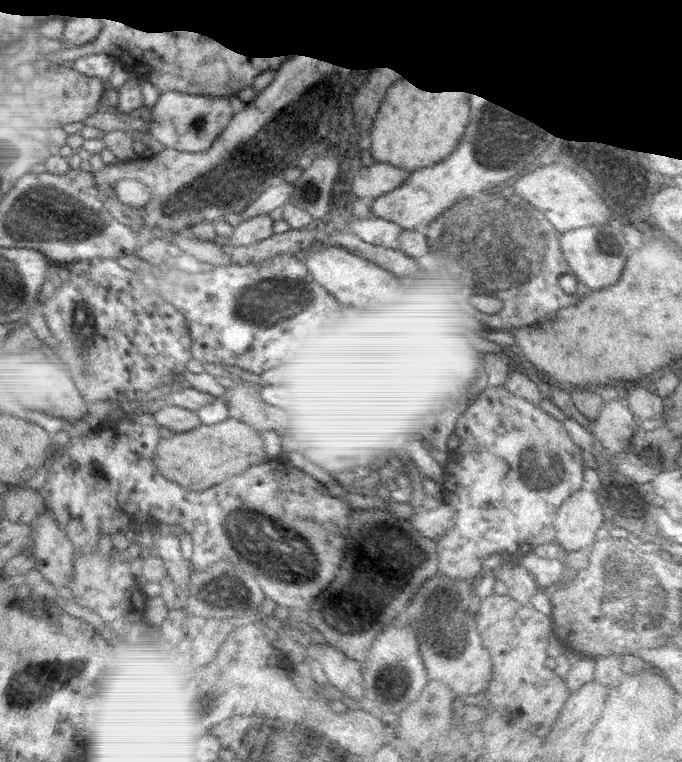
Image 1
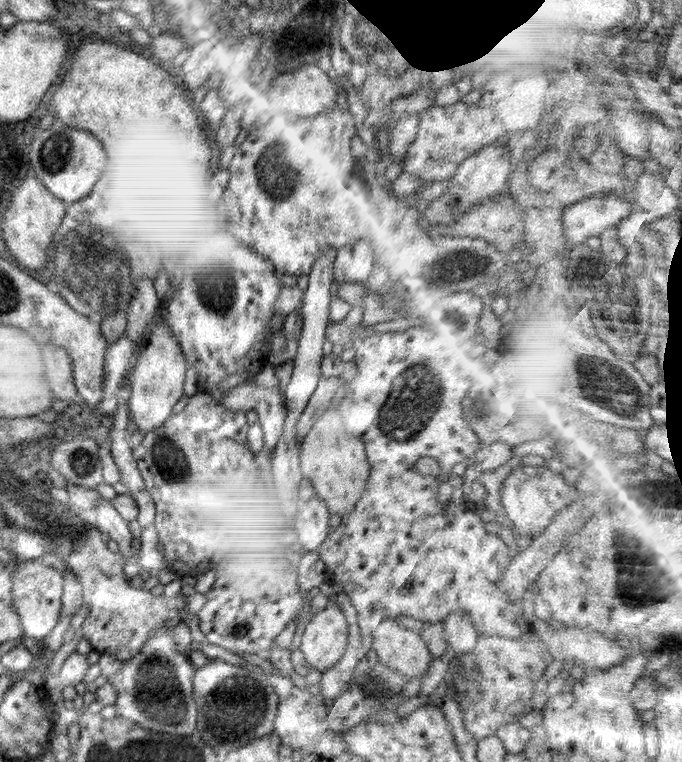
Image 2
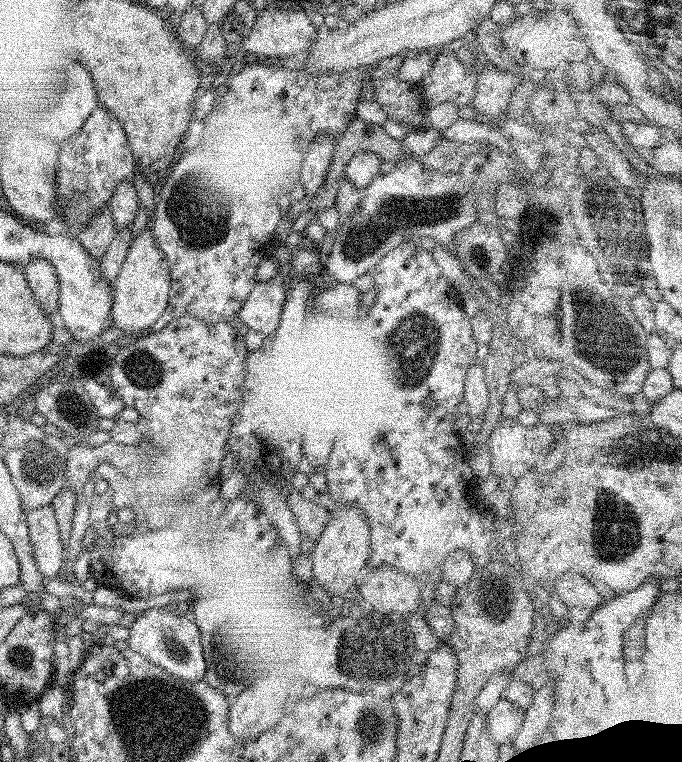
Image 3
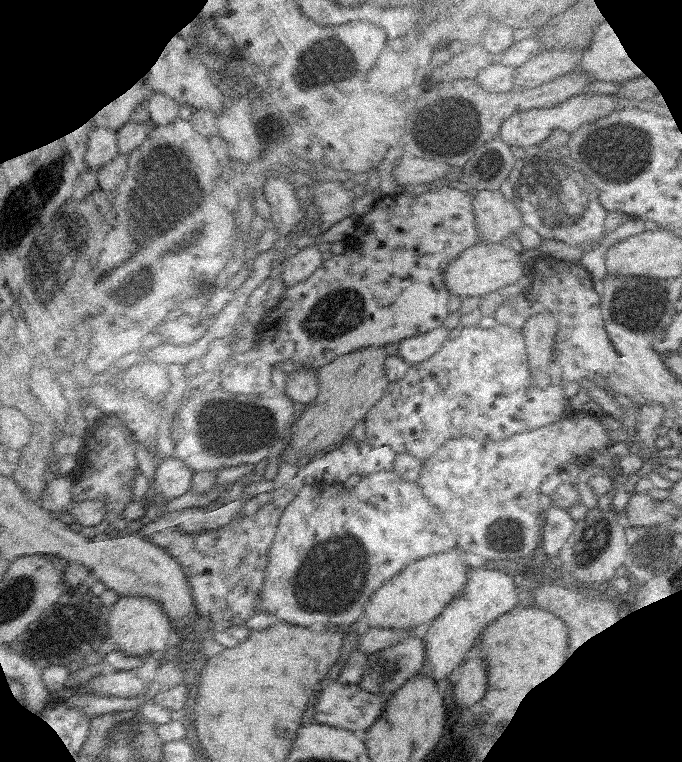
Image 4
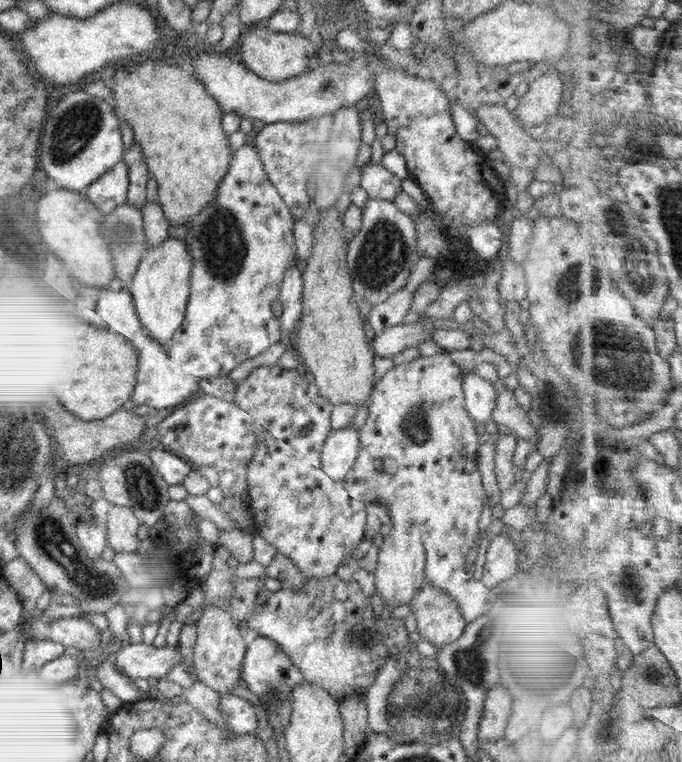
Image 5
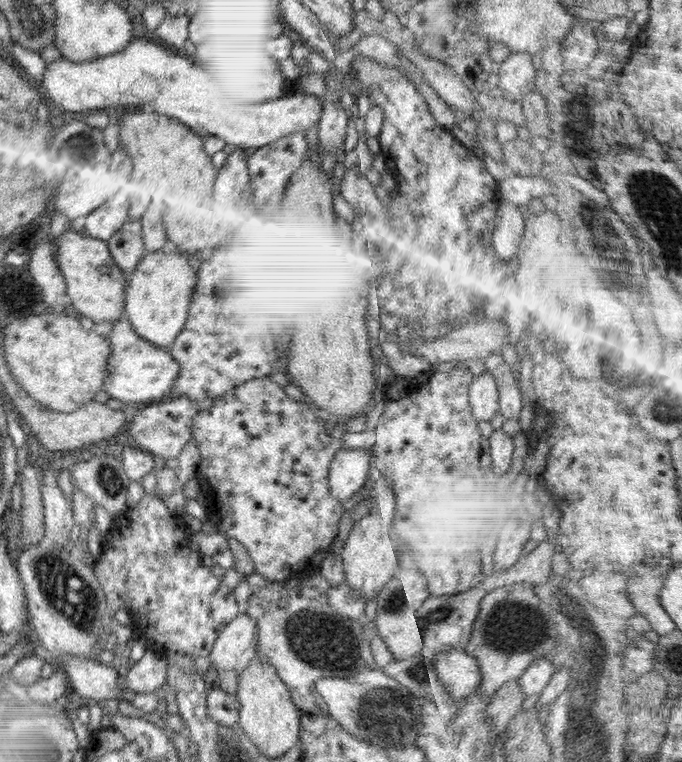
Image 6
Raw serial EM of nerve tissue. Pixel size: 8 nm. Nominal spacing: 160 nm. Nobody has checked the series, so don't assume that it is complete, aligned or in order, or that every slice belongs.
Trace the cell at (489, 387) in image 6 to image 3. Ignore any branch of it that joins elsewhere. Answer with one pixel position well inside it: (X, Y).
(477, 392)

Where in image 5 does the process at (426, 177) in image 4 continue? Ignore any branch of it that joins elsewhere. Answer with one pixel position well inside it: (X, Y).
(502, 562)

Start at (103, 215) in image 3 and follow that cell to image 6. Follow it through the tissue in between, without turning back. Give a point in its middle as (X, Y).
(126, 246)

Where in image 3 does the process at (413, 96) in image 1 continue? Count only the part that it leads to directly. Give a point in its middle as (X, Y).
(1, 311)

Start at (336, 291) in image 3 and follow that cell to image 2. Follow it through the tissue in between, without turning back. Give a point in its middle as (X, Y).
(327, 388)

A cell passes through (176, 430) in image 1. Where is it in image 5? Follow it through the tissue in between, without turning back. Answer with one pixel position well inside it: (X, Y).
(339, 455)

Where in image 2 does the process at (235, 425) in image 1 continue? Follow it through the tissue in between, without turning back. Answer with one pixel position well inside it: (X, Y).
(339, 469)

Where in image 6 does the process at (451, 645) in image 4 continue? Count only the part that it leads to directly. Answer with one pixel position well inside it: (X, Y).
(139, 373)

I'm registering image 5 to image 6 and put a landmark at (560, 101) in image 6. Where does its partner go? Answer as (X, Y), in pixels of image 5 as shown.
(589, 106)

